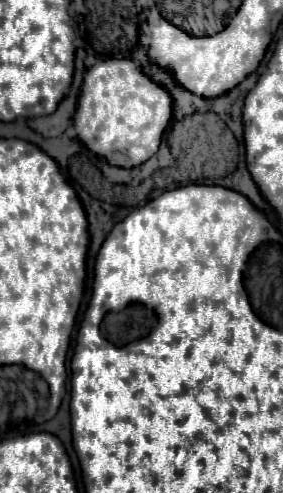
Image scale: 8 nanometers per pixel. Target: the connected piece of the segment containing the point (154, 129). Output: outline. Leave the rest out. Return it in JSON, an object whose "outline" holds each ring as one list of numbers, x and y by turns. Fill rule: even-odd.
{"outline":[[105,59,93,65,83,81,75,113,77,137,117,167,137,167,161,145,173,113,173,97,141,71,131,59]]}

